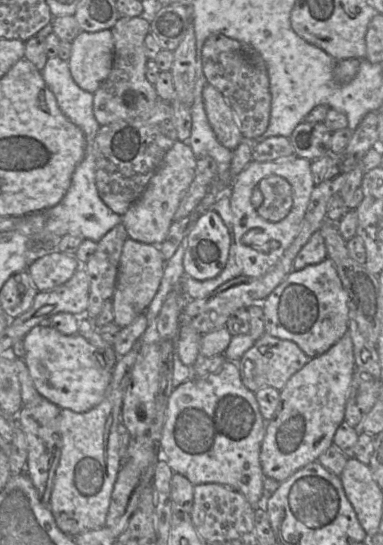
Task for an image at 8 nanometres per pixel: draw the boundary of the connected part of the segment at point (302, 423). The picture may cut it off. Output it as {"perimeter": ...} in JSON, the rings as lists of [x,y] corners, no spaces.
{"perimeter":[[[347,331],[325,353],[309,361],[280,390],[275,416],[266,423],[266,434],[260,451],[265,477],[283,482],[307,464],[317,461],[333,444],[333,437],[344,421],[354,363],[353,342]]]}

